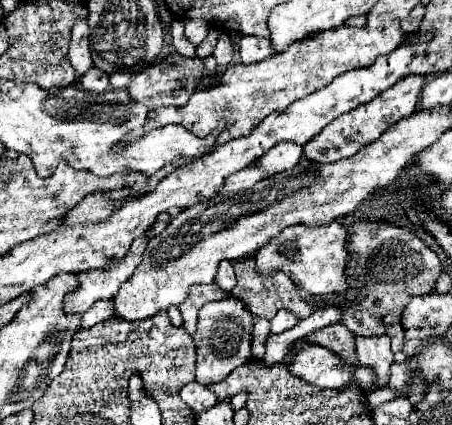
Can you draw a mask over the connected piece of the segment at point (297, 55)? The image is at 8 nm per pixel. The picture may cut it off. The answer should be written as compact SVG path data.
M391 22L387 28L373 30L373 32L355 26L341 26L337 30L327 30L325 34L317 34L317 38L309 38L309 42L303 42L303 46L289 46L289 50L275 54L263 62L249 64L249 66L245 64L229 66L229 70L221 76L221 82L217 86L207 90L195 90L191 100L181 108L175 106L155 108L149 114L147 124L139 130L133 130L129 136L137 138L165 124L181 124L187 130L191 130L195 136L209 136L217 128L217 124L225 120L229 128L217 138L217 144L225 144L233 138L251 134L251 130L265 116L277 110L285 110L295 100L305 98L307 94L331 84L343 72L371 66L377 60L377 56L393 52L401 44L409 42L409 38L411 36L401 30L399 22Z

